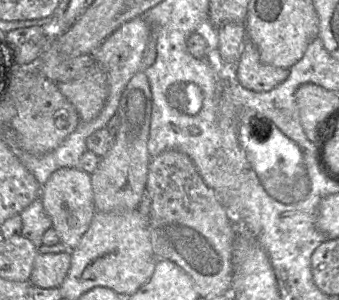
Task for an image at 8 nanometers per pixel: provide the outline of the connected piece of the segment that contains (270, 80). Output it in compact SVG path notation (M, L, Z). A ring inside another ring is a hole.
M245 38L242 52L234 74L237 81L246 89L267 92L283 83L289 77L290 69L265 63L252 40Z

